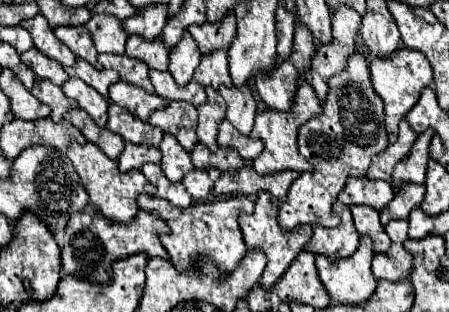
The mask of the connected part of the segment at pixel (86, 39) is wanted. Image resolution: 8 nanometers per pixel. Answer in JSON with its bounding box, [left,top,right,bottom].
[55,26,103,68]

